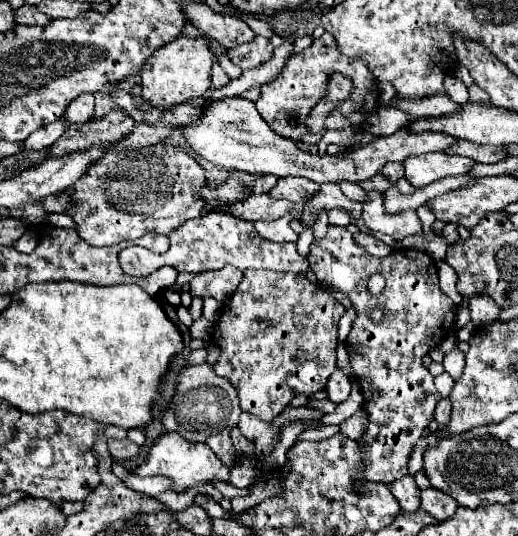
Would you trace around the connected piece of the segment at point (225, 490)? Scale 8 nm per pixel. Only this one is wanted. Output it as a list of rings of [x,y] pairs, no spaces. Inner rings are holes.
[[[213,481],[213,487],[219,489],[221,495],[227,497],[227,499],[233,499],[233,497],[237,497],[237,495],[249,495],[249,489],[235,489],[233,485],[223,483],[223,481]]]

